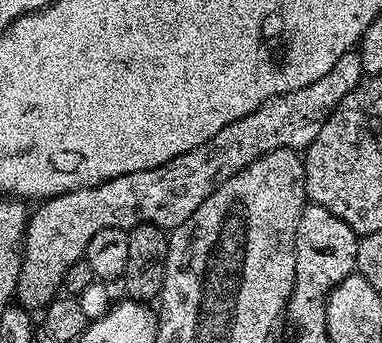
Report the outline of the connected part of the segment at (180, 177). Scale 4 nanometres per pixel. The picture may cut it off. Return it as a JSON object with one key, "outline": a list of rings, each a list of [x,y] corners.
{"outline":[[[345,53],[336,59],[336,67],[332,67],[332,71],[322,79],[316,79],[316,83],[300,87],[300,91],[269,97],[259,109],[244,115],[244,119],[228,123],[219,133],[212,135],[208,143],[160,167],[120,175],[96,187],[77,189],[43,200],[26,222],[17,304],[34,311],[37,305],[45,307],[59,296],[68,267],[85,258],[88,243],[92,243],[92,235],[96,235],[96,231],[129,231],[137,225],[158,225],[161,229],[172,230],[184,223],[184,219],[188,219],[222,182],[251,165],[257,157],[263,157],[274,149],[305,151],[316,135],[320,135],[320,127],[324,127],[340,99],[360,84],[363,76],[359,53]]]}

